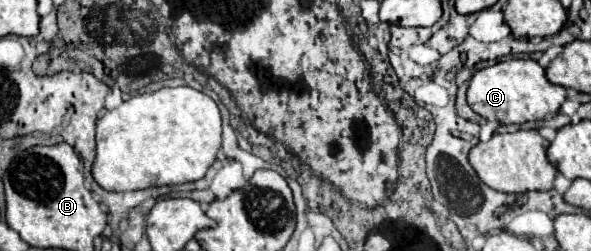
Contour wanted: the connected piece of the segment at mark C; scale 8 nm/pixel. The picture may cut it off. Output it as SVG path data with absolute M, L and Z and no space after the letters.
M504 60L484 70L478 70L468 86L470 108L486 120L496 120L500 124L524 124L546 118L558 112L566 100L566 88L552 84L546 78L544 68L534 60Z

